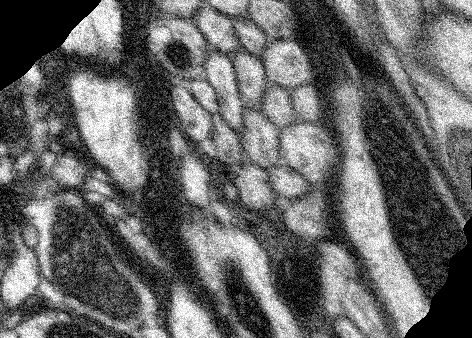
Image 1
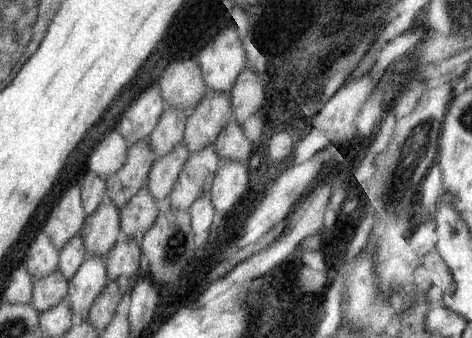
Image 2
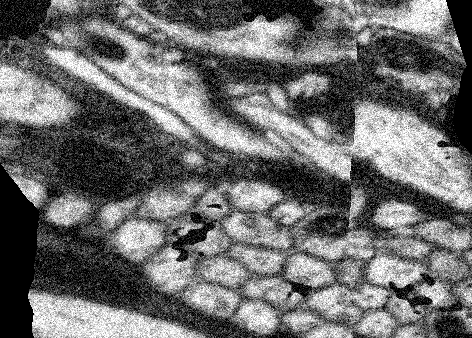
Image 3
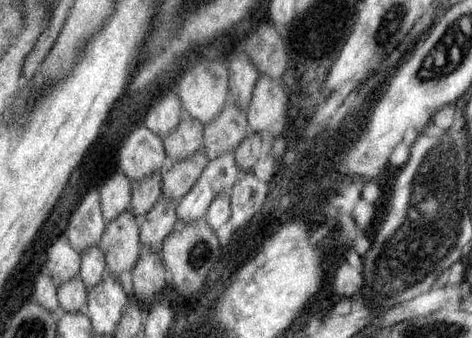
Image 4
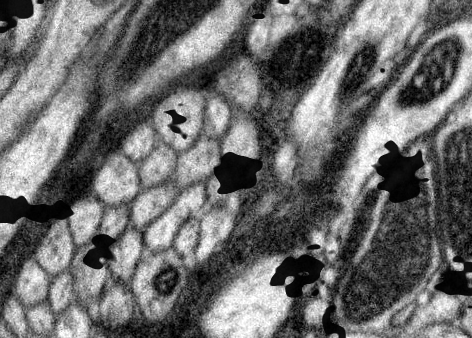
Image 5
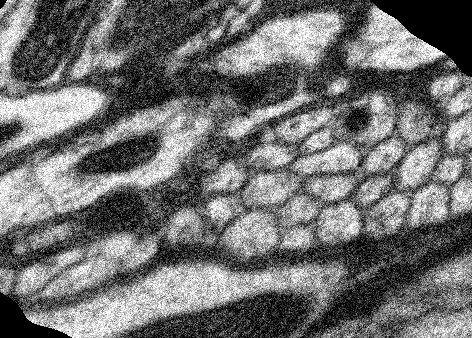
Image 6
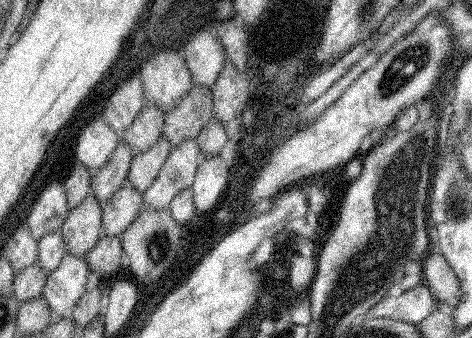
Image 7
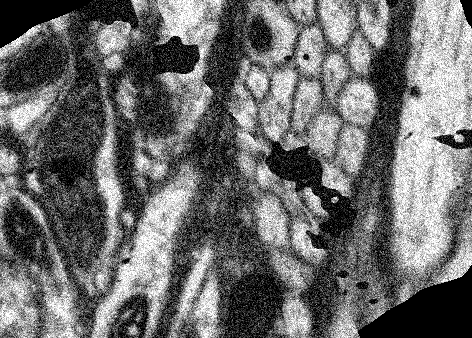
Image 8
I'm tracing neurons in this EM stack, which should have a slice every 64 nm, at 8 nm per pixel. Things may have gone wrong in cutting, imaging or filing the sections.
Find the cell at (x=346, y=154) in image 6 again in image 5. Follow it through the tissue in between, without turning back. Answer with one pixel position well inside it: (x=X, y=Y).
(x=191, y=203)

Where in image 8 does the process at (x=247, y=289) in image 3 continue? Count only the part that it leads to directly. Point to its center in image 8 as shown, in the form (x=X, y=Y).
(x=335, y=69)

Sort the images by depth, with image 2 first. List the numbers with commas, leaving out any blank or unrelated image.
2, 3, 7, 8, 4, 5, 1, 6

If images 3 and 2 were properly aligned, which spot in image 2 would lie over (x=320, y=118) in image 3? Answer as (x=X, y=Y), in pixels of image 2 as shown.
(x=283, y=279)

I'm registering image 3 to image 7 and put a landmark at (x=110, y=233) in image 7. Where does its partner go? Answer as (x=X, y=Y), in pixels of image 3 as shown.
(x=341, y=271)

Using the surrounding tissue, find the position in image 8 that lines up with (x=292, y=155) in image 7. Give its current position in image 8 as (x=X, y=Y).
(x=193, y=202)

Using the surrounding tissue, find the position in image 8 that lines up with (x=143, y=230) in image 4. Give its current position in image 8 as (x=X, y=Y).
(x=319, y=30)

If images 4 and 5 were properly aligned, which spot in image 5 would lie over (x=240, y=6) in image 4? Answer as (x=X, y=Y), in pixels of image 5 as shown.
(x=216, y=29)

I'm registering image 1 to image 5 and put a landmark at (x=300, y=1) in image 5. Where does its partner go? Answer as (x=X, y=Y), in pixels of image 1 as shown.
(x=353, y=316)

